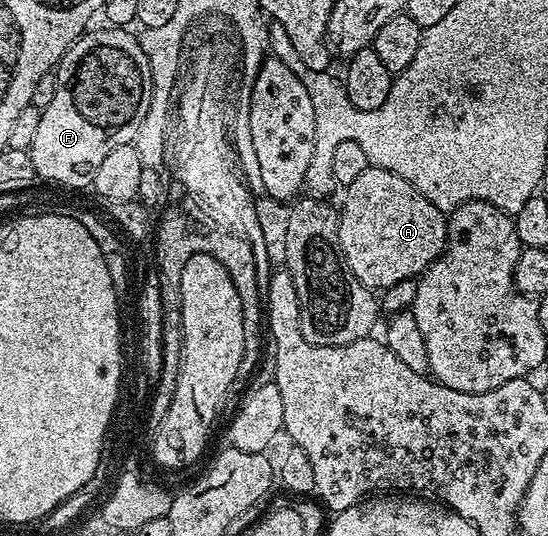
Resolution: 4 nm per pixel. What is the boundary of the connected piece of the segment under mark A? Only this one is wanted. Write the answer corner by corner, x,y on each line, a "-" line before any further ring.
368,165
344,190
341,211
338,209
335,214
335,245
346,271
362,286
388,288
401,280
412,279
441,253
446,219
403,176

